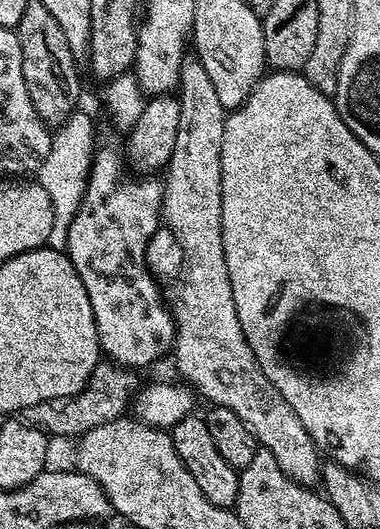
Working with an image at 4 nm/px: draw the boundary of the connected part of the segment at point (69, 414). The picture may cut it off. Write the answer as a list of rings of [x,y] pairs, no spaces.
[[[99,363],[83,391],[79,391],[74,397],[51,399],[43,402],[42,405],[27,407],[21,410],[20,420],[26,421],[37,429],[42,429],[53,439],[57,437],[80,439],[89,429],[108,421],[115,421],[126,412],[135,393],[133,377],[134,374],[124,367],[118,367],[112,363]]]

